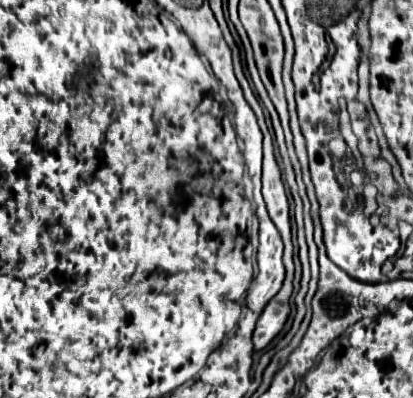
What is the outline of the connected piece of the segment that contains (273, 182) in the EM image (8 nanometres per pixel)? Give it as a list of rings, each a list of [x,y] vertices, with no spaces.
[[[239,75],[239,81],[241,81],[241,87],[243,87],[245,99],[253,105],[253,109],[257,113],[257,119],[259,119],[259,127],[263,131],[263,199],[267,203],[269,217],[275,223],[275,227],[281,233],[281,239],[285,243],[283,255],[293,255],[291,225],[289,225],[289,201],[287,201],[287,195],[285,195],[283,181],[281,181],[281,171],[279,171],[275,155],[273,155],[273,141],[271,141],[269,129],[265,125],[265,119],[261,115],[259,101],[255,99],[255,95],[253,95],[253,91],[249,87],[249,81],[243,79],[241,75]]]

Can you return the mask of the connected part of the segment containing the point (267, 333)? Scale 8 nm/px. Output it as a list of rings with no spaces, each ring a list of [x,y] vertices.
[[[287,275],[279,295],[275,295],[275,299],[271,299],[271,303],[267,303],[267,311],[263,311],[263,315],[257,319],[257,327],[253,331],[255,351],[267,347],[273,341],[273,337],[277,337],[279,331],[283,329],[287,315],[289,315],[291,291],[293,291],[293,277]]]

